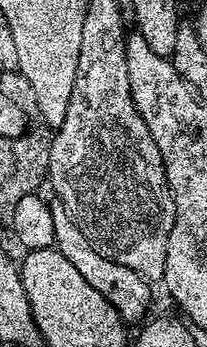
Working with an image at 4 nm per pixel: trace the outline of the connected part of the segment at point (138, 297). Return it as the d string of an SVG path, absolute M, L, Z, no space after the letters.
M51 201L50 211L54 229L54 246L62 253L64 260L68 260L68 264L72 264L72 268L76 268L76 272L80 272L80 276L84 276L84 280L88 280L88 284L92 284L92 288L96 288L96 292L100 292L100 296L104 296L108 304L112 304L112 308L116 308L123 322L141 323L147 317L146 309L150 306L151 283L136 272L132 272L132 268L124 268L124 264L116 264L116 260L105 258L86 239L84 232L80 232L80 228L74 223L74 218L62 207L61 202Z

